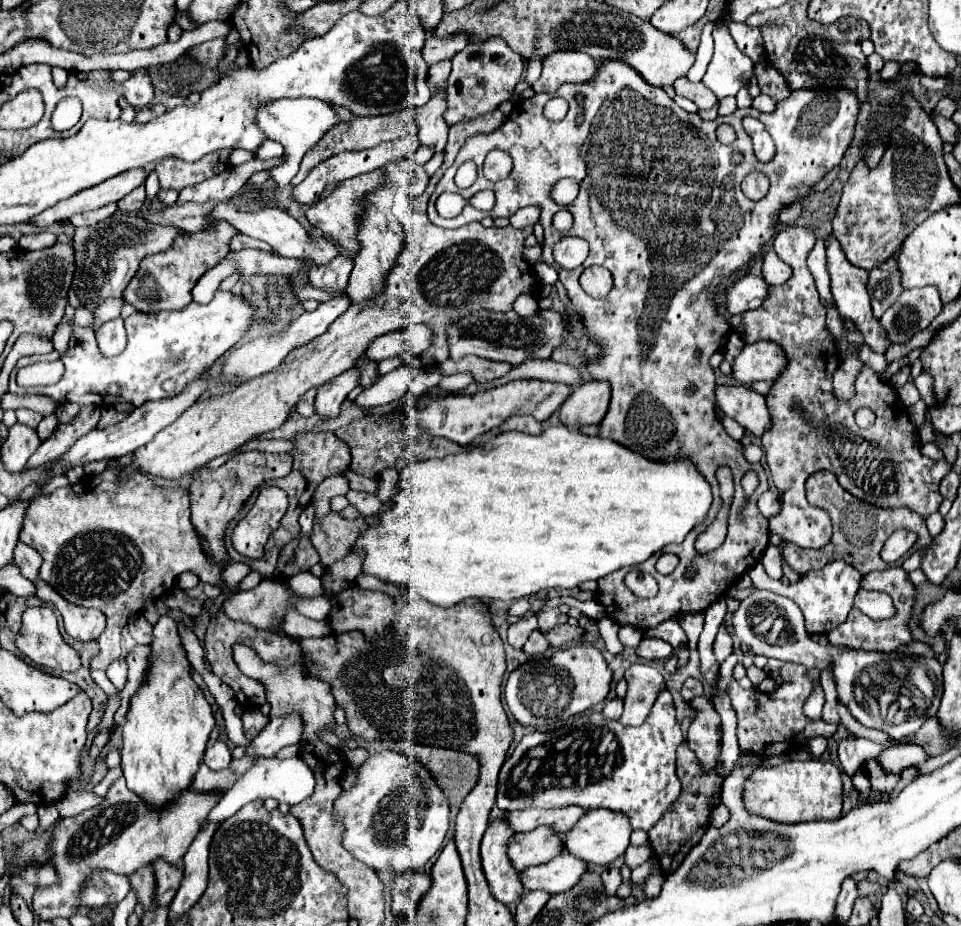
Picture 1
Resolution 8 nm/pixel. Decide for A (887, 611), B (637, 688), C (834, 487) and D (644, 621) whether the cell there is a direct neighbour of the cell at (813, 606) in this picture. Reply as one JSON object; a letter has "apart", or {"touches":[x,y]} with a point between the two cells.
{"A":{"touches":[854,597]},"B":"apart","C":{"touches":[851,564]},"D":{"touches":[753,565]}}

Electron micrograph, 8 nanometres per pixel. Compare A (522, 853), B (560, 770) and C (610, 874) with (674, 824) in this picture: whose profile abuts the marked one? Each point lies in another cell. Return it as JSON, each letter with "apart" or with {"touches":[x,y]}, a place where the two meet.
{"A":"apart","B":{"touches":[680,786]},"C":"apart"}

